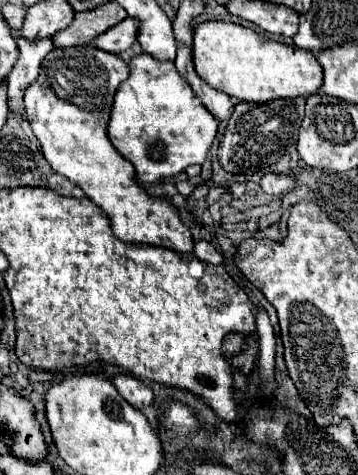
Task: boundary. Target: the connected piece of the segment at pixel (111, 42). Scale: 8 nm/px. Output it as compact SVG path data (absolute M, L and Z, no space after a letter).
M125 18L123 22L111 26L103 34L99 34L89 44L95 46L95 48L101 48L105 52L119 54L119 52L127 50L133 42L135 42L135 20L133 18Z

